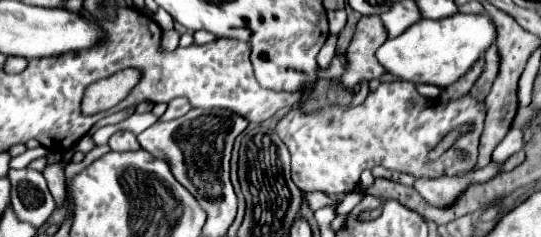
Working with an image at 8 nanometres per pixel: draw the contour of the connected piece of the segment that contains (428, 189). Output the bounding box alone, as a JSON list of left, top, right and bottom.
[415,152,525,208]

